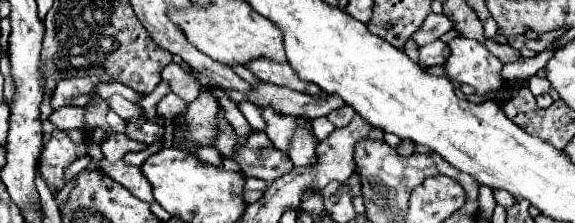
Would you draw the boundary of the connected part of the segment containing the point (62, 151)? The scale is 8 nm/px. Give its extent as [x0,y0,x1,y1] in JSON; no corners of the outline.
[40,130,90,186]

